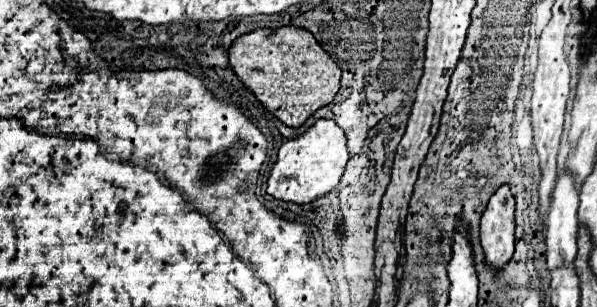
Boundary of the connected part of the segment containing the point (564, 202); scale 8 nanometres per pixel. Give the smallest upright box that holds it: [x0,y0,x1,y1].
[546,169,578,269]

